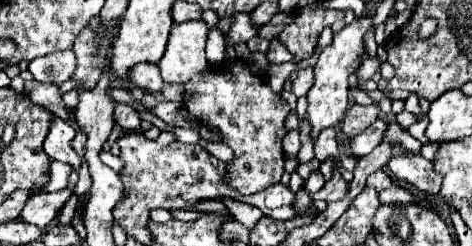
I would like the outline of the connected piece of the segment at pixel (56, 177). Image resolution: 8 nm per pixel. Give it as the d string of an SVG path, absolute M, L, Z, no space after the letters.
M52 160L50 163L50 181L44 192L56 192L67 187L72 168L65 163Z

